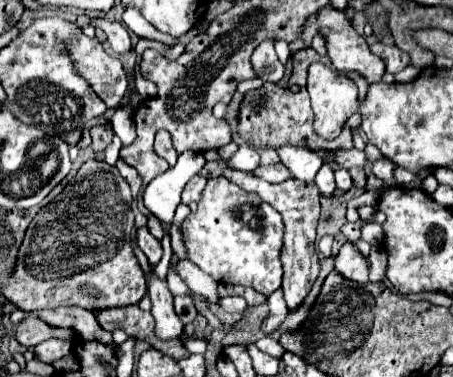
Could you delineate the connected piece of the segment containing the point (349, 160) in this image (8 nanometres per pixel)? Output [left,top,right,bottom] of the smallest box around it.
[317,148,365,170]

